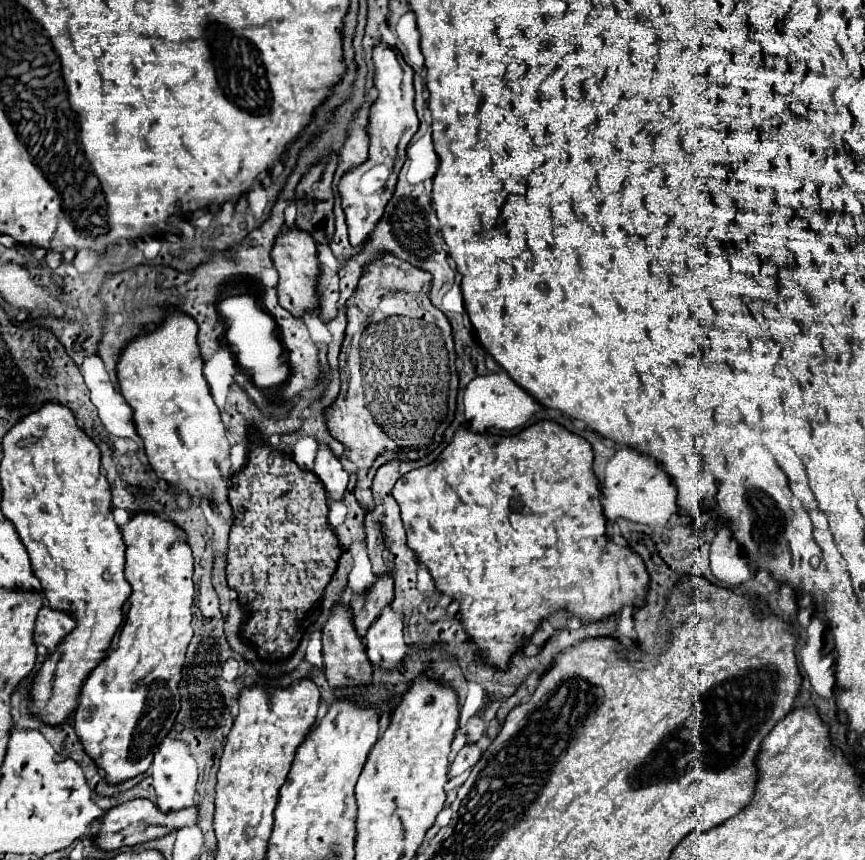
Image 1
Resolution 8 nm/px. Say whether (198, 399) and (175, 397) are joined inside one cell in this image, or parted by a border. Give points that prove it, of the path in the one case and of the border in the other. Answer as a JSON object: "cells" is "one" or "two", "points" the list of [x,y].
{"cells":"one","points":[[187,396]]}

